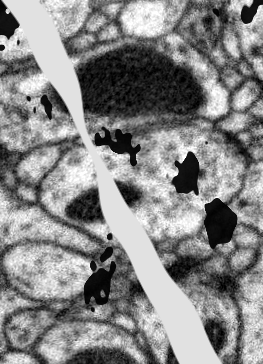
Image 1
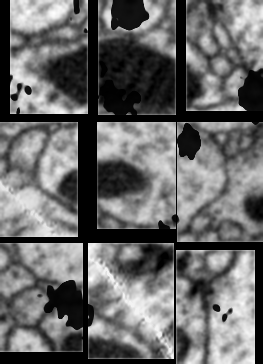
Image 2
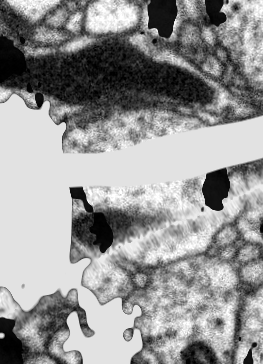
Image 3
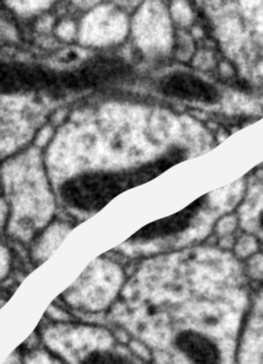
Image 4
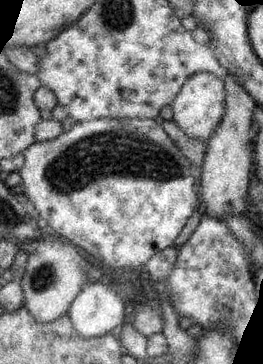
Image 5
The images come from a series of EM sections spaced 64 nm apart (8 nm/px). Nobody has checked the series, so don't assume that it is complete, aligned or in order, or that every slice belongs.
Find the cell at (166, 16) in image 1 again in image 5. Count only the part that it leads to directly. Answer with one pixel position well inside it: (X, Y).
(96, 309)

